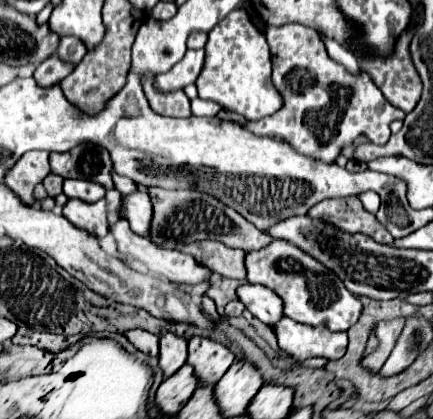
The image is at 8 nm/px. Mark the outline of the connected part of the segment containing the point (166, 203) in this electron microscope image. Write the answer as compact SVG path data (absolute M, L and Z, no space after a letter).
M148 187L148 195L154 207L152 227L148 237L156 241L160 247L178 247L180 243L194 243L204 239L216 239L226 247L240 247L244 251L262 249L272 241L264 231L258 231L250 221L246 221L240 213L224 205L222 201L214 199L208 193L192 191L192 189L162 189L162 187Z

